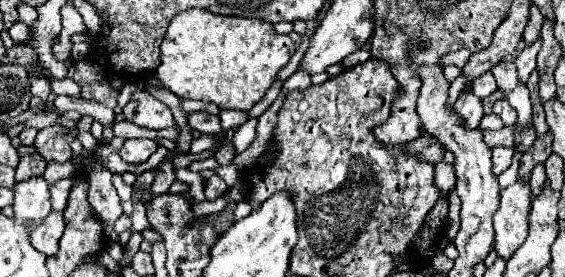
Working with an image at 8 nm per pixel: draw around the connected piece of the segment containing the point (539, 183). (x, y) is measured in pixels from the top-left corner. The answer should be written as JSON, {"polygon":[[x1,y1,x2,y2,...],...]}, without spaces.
{"polygon":[[541,165,541,167,535,167,533,169,533,175,531,175,531,199,535,199,539,193,541,193,541,189,543,189,543,185,545,185,545,167]]}

